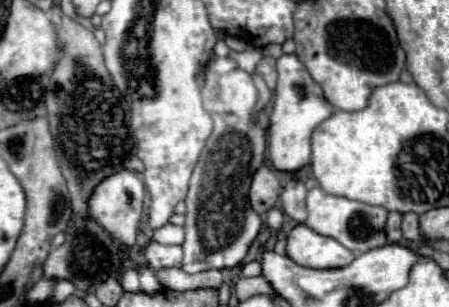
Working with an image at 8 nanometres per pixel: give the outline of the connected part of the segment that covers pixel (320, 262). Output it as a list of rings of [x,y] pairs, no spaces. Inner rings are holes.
[[[299,224],[289,232],[287,256],[309,268],[339,268],[347,266],[355,258],[355,254],[335,238],[321,236],[305,224]]]

